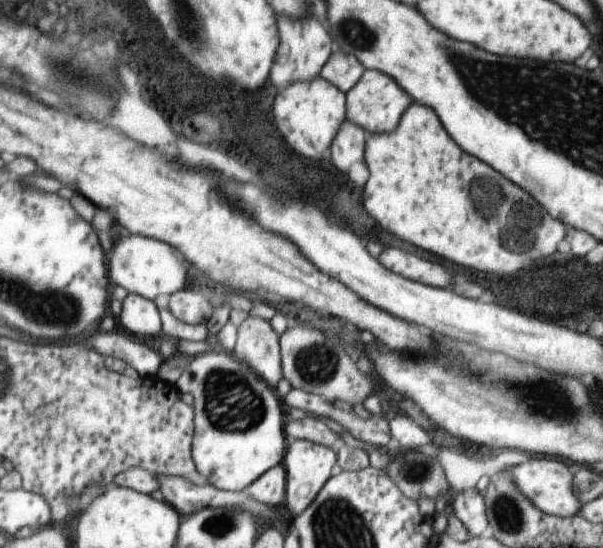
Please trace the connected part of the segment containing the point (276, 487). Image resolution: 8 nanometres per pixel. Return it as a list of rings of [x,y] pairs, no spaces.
[[[283,464],[273,467],[266,474],[260,475],[249,486],[249,494],[258,503],[276,507],[285,501],[286,497],[286,470]]]

